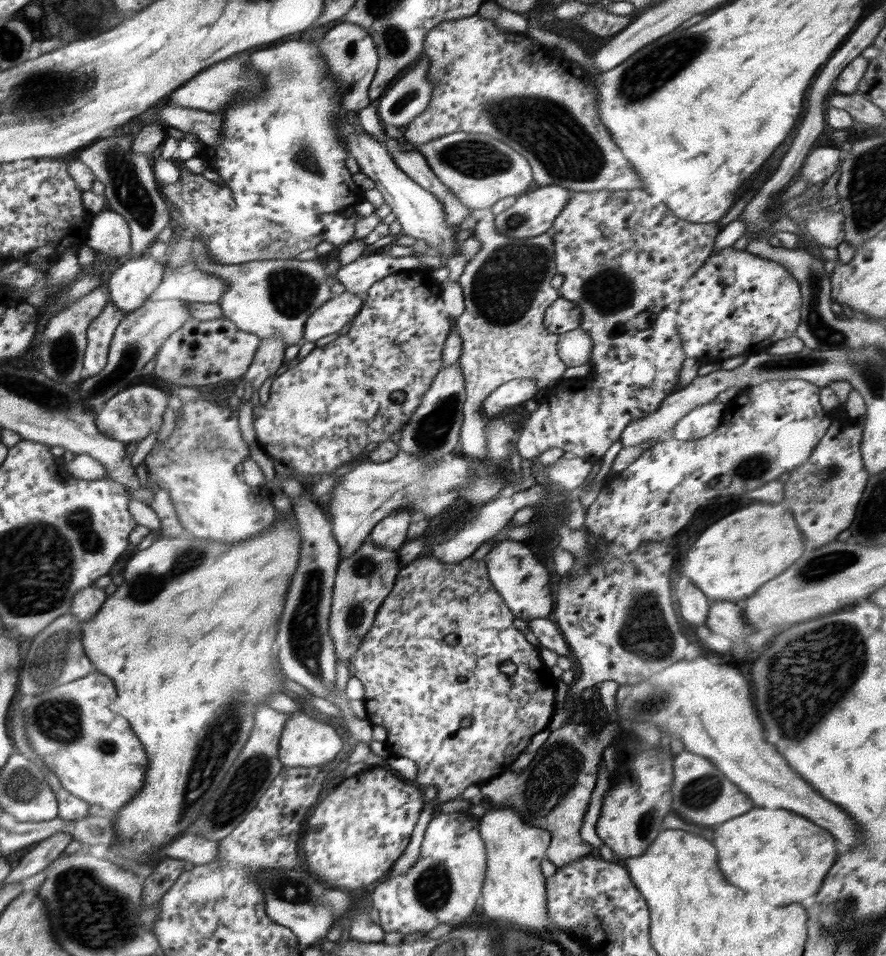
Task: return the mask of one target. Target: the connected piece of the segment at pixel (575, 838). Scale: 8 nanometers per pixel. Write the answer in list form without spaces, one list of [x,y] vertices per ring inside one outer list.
[[[566,723],[551,730],[532,762],[520,774],[507,771],[480,785],[478,800],[490,798],[500,804],[499,807],[510,808],[519,814],[524,824],[550,832],[551,843],[545,858],[557,868],[564,868],[592,850],[593,846],[582,840],[580,828],[596,786],[605,746],[602,733],[594,734],[586,725]]]

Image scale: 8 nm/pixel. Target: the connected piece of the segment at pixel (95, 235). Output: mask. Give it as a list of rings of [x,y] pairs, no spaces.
[[[105,208],[94,216],[87,245],[97,253],[119,258],[132,249],[132,230],[119,212]]]

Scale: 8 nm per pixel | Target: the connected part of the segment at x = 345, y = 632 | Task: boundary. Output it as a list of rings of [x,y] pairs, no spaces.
[[[367,538],[353,556],[339,563],[333,586],[328,632],[333,636],[335,656],[340,661],[352,662],[358,645],[374,622],[378,608],[392,591],[399,571],[397,551],[378,547],[371,538]]]

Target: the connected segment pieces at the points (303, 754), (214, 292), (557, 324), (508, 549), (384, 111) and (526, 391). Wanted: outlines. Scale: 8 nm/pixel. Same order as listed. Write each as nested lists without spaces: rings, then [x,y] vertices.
[[[303,711],[286,721],[278,744],[278,759],[286,767],[320,766],[331,762],[342,748],[342,739],[327,723],[314,720]]]
[[[200,269],[166,271],[150,301],[184,299],[188,302],[219,302],[228,288],[228,281]]]
[[[559,296],[546,309],[543,324],[546,330],[559,335],[580,327],[581,320],[582,310],[580,310],[580,306]]]
[[[506,539],[500,541],[488,551],[483,560],[488,569],[488,578],[494,588],[503,596],[506,606],[514,613],[515,618],[530,621],[537,618],[548,618],[552,609],[552,596],[548,582],[548,570],[537,560],[534,550],[526,542]]]
[[[422,55],[375,102],[379,120],[388,126],[406,126],[428,108],[434,84],[429,80],[430,57]]]
[[[519,378],[510,380],[493,390],[484,402],[482,402],[482,414],[485,418],[493,420],[505,414],[508,407],[525,403],[533,398],[538,392],[536,379]]]

